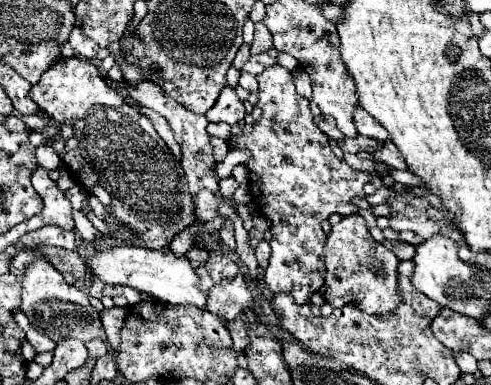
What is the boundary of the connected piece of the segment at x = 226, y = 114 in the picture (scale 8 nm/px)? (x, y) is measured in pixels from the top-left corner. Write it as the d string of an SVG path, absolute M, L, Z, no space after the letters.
M225 85L223 91L219 93L215 105L205 113L205 117L211 121L211 123L229 123L229 125L235 125L239 121L243 121L245 117L245 107L241 103L241 99L237 97L237 93L233 91L233 87Z

